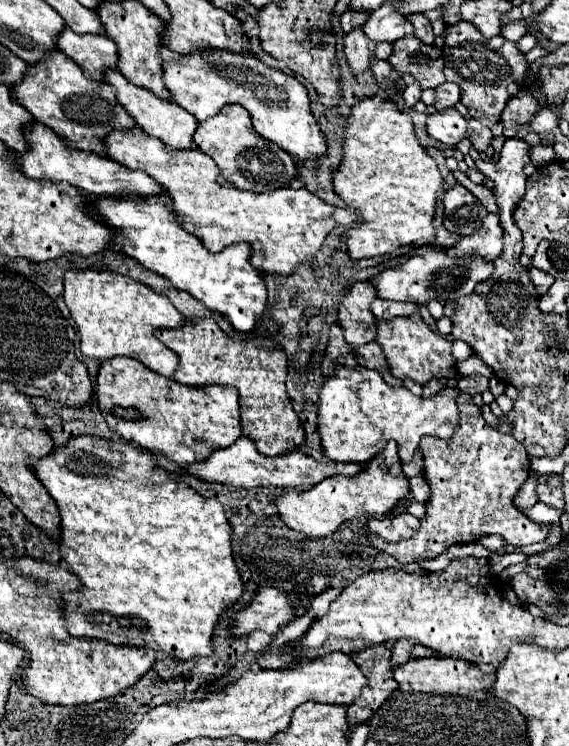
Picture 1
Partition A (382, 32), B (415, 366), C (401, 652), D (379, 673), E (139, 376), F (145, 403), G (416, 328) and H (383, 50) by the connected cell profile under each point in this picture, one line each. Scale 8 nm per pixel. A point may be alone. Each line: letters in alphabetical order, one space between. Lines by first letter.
A
B G
C
D
E F
H

